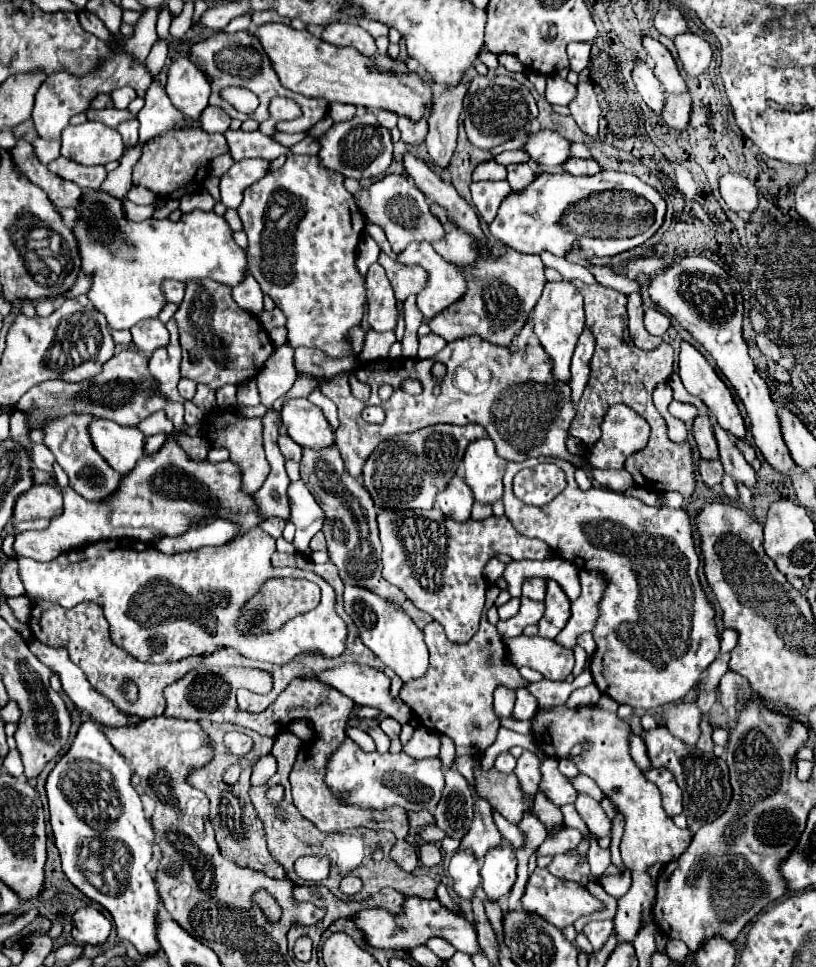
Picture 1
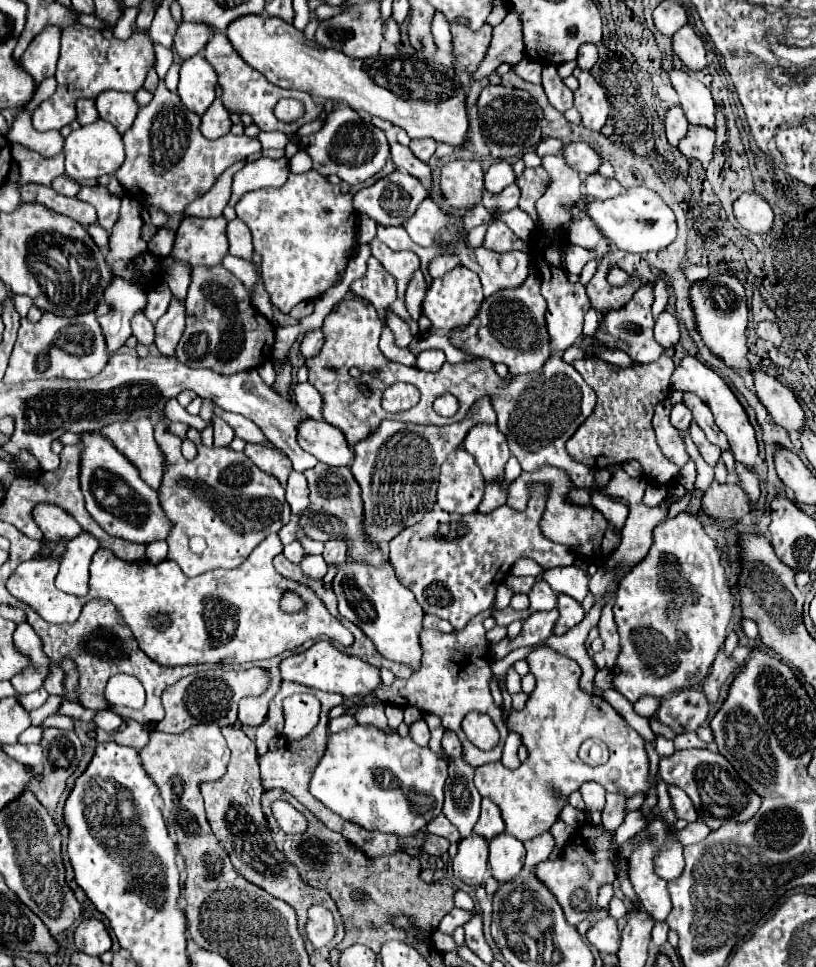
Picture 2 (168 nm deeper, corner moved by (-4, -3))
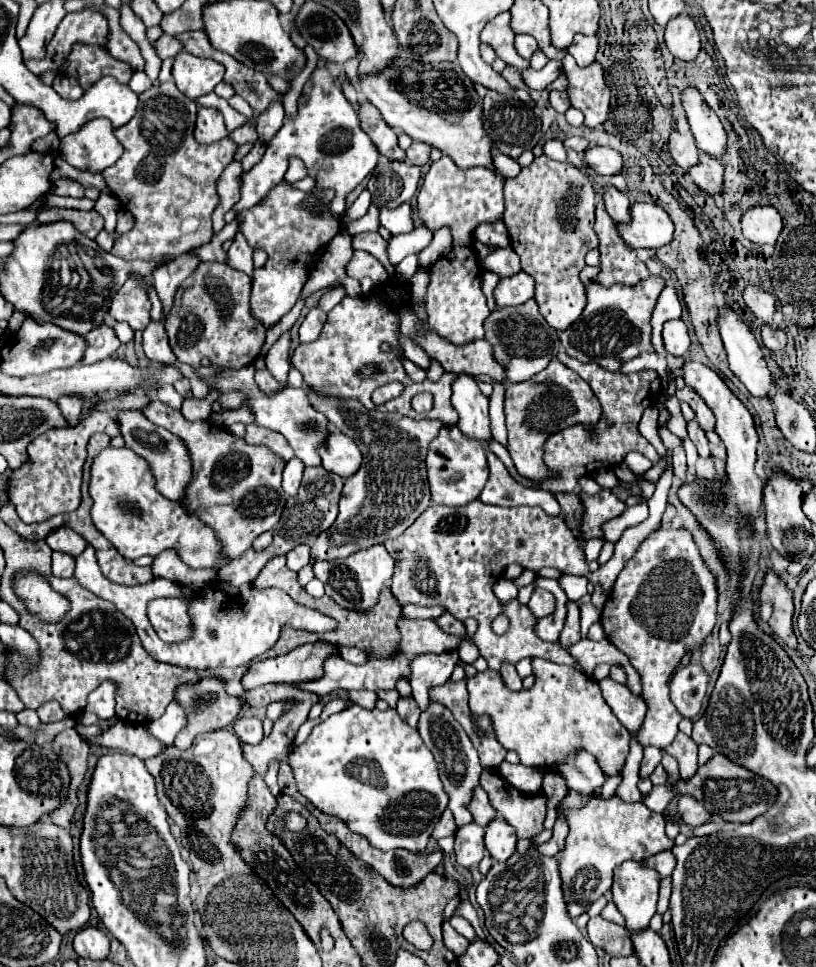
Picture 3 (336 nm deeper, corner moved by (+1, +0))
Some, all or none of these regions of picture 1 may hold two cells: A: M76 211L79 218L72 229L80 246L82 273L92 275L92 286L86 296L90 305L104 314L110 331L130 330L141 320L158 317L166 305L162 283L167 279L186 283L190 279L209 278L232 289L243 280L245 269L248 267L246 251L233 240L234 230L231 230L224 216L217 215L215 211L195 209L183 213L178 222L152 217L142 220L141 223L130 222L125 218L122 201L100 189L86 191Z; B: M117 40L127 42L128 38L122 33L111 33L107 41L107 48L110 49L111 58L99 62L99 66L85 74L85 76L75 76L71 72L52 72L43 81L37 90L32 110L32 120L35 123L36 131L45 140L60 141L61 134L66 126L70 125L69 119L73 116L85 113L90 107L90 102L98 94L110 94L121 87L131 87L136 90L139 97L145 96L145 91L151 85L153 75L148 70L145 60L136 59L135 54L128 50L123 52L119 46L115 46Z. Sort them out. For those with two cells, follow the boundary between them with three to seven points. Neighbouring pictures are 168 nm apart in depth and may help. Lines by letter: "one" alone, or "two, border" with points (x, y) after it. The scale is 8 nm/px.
A: one
B: one

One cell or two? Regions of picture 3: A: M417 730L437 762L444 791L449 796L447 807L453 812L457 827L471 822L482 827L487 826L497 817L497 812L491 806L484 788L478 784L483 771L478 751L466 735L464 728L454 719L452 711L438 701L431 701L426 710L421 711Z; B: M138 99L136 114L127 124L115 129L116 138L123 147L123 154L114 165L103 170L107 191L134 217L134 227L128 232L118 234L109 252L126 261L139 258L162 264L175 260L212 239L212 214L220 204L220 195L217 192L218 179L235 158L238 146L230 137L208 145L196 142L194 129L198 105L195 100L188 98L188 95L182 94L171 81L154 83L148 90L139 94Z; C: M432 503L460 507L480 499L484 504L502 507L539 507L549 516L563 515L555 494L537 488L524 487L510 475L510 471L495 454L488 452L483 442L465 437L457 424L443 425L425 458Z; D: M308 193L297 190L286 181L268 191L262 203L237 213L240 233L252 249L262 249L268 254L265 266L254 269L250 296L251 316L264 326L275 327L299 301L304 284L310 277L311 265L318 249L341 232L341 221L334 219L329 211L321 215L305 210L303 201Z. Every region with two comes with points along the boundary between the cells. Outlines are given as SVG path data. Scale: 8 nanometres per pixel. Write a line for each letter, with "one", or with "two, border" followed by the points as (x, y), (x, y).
A: two, border (479, 785), (472, 791), (471, 797), (466, 803), (466, 809), (471, 814), (473, 821)
B: one
C: two, border (488, 452), (486, 454), (488, 477), (481, 489), (479, 498)
D: one

